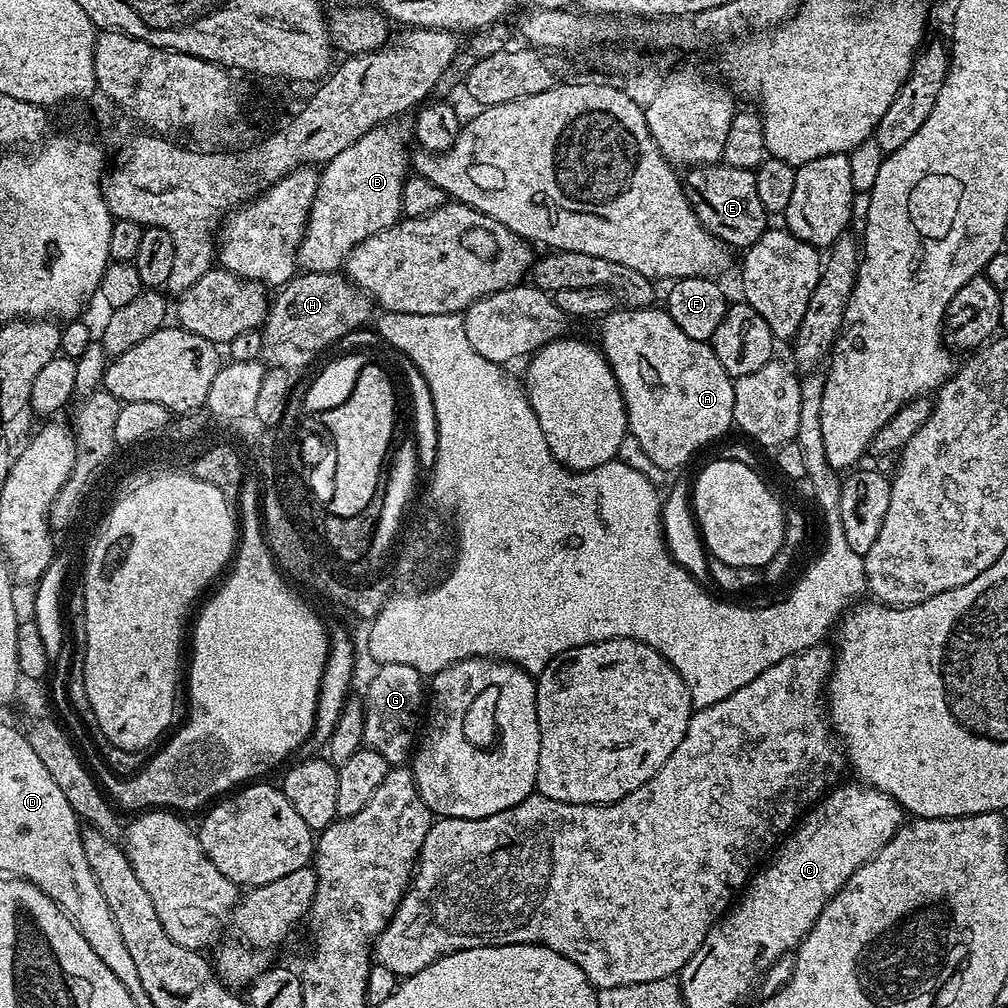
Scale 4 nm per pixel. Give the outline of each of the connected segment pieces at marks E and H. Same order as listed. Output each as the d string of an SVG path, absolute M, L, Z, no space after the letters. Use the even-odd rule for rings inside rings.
M723 162L692 166L687 169L688 200L701 224L725 245L747 250L769 227L769 217L758 198L755 171L736 169ZM768 219L768 220L767 220Z
M301 271L279 289L277 296L271 297L268 317L264 319L262 331L269 345L289 344L300 352L320 352L323 348L339 345L344 336L356 329L363 329L372 316L374 301L367 292L357 288L347 275L335 272Z

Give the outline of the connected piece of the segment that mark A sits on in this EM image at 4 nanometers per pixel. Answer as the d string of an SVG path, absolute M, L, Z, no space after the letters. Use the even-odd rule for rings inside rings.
M624 306L605 315L599 324L598 344L622 390L628 415L628 431L634 438L638 438L638 443L646 449L646 455L656 465L669 470L680 468L699 448L706 447L728 427L733 427L734 378L724 369L722 362L718 362L718 354L714 354L711 343L691 340L682 334L682 330L678 330L678 322L674 322L668 311L659 306Z

